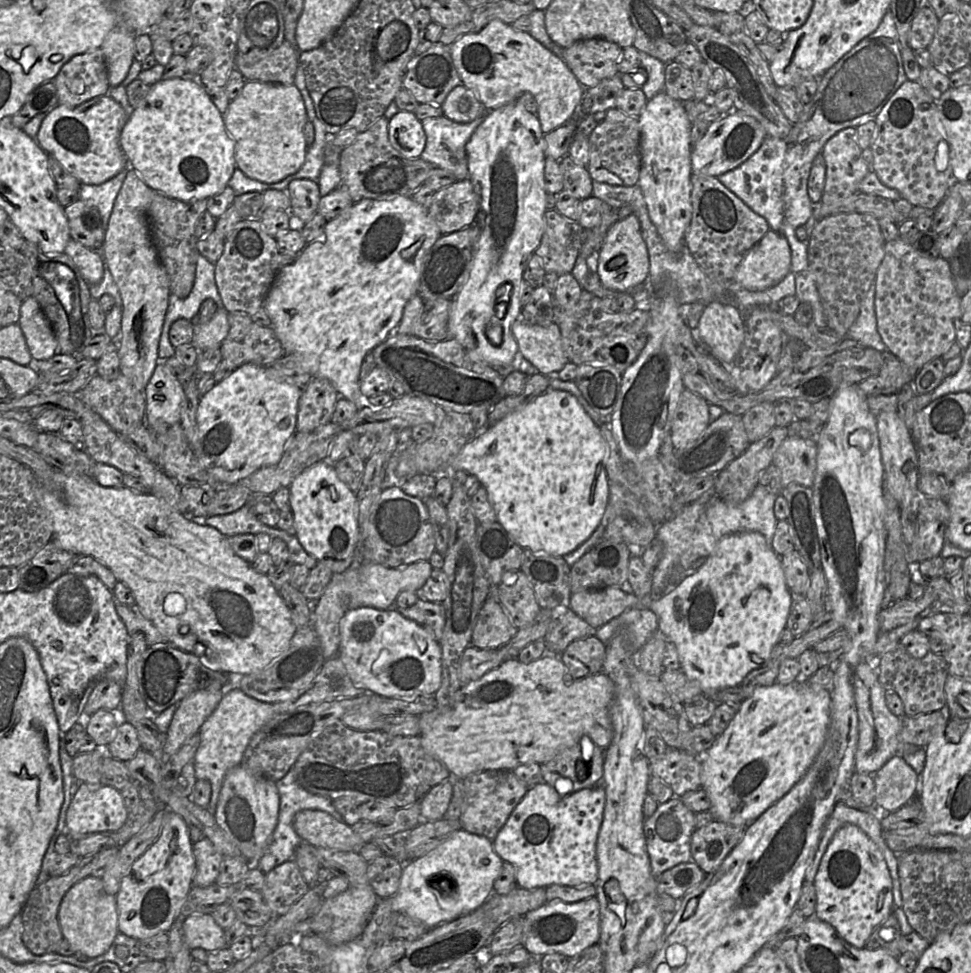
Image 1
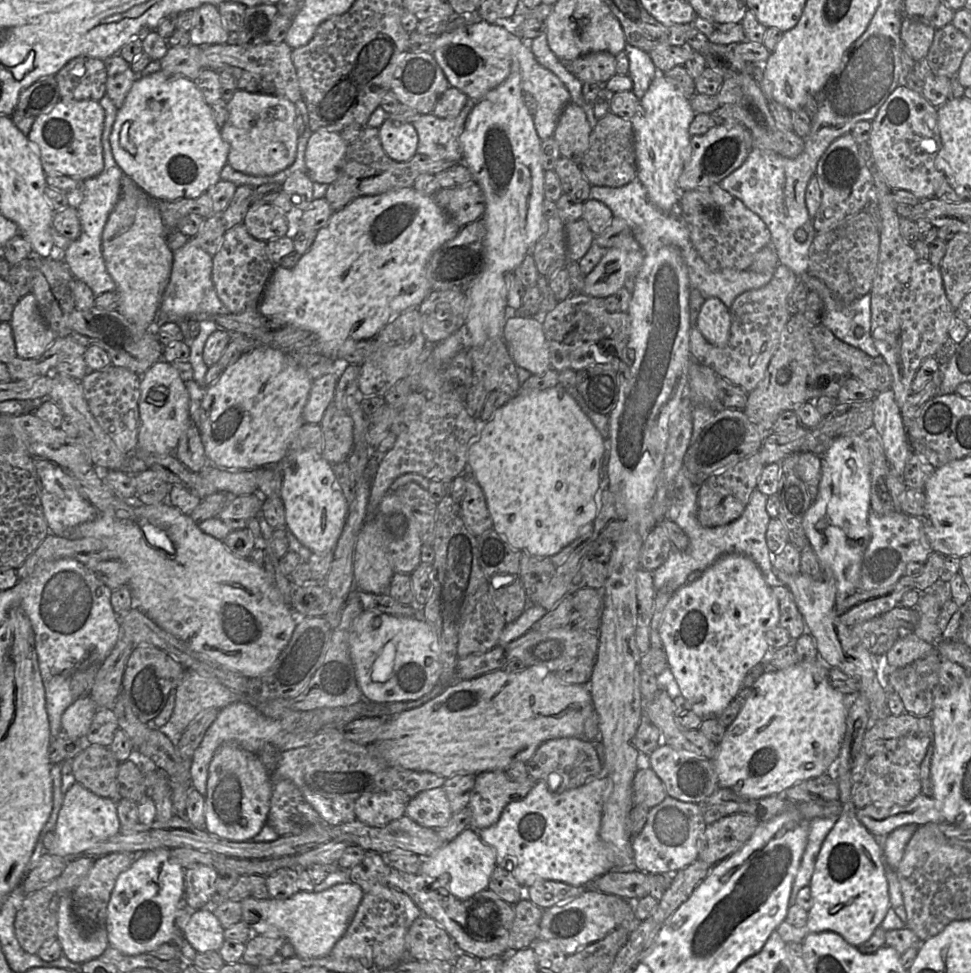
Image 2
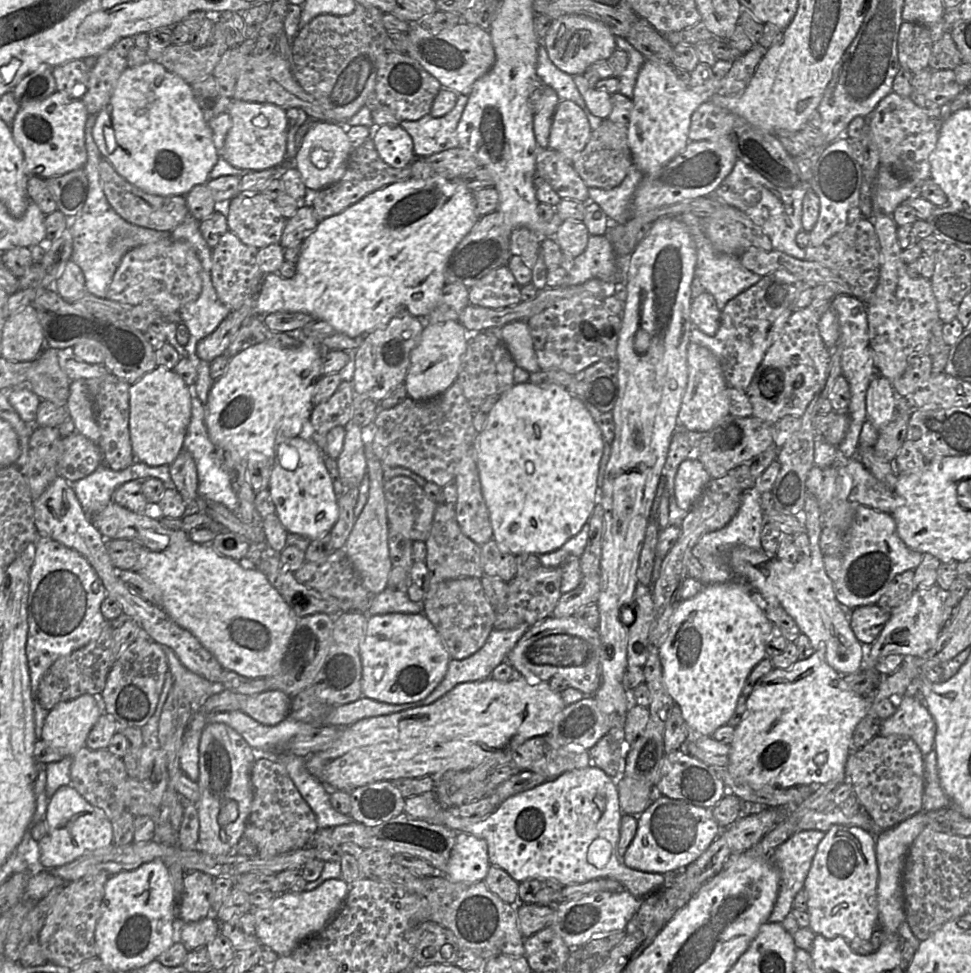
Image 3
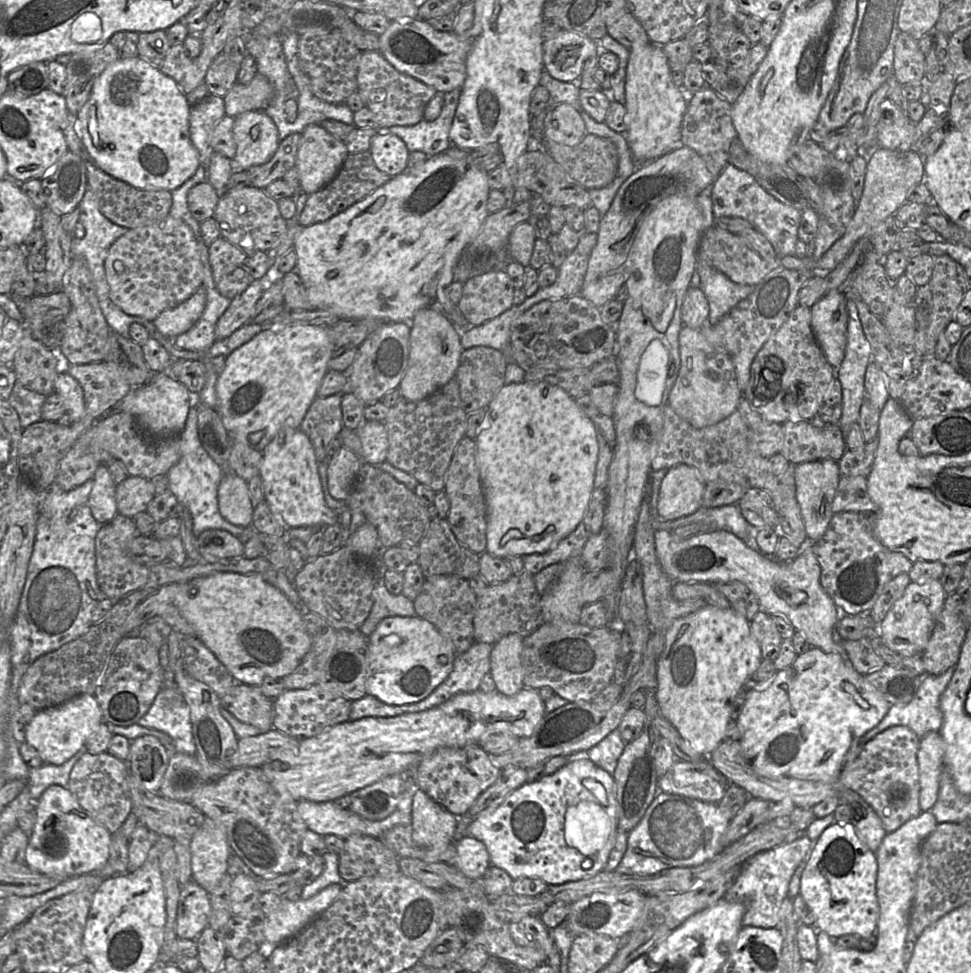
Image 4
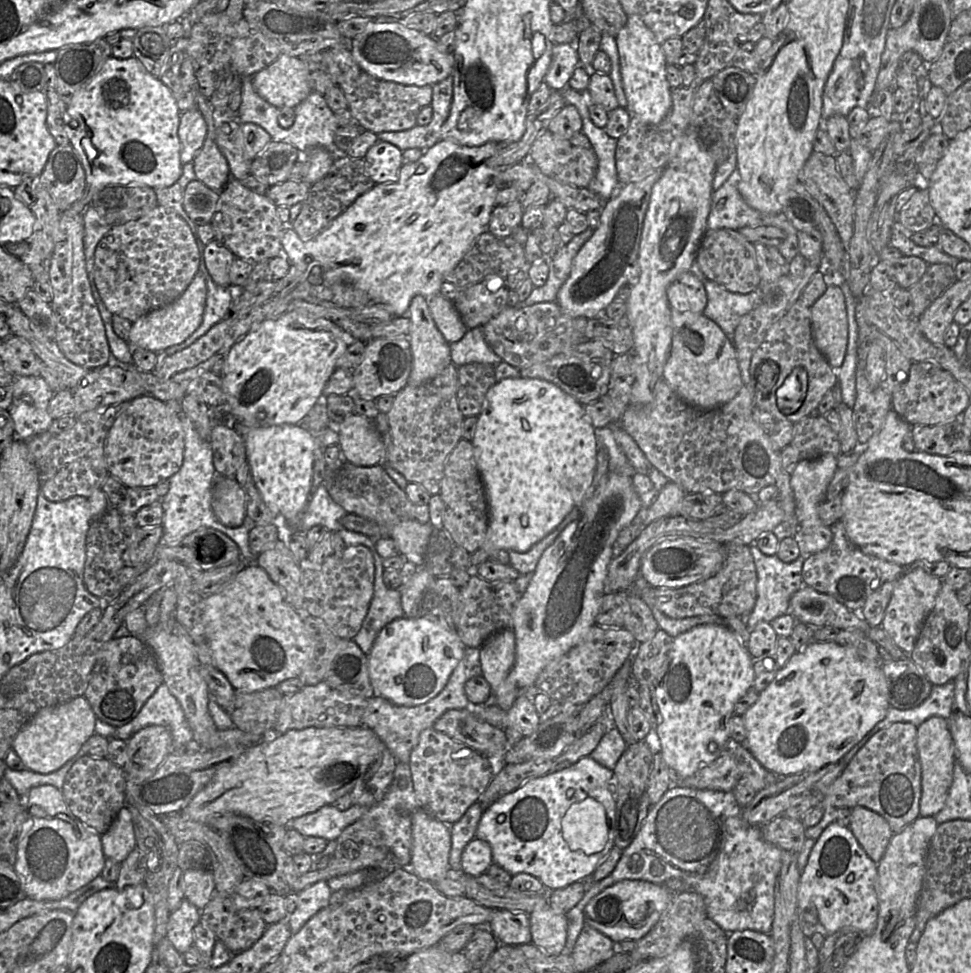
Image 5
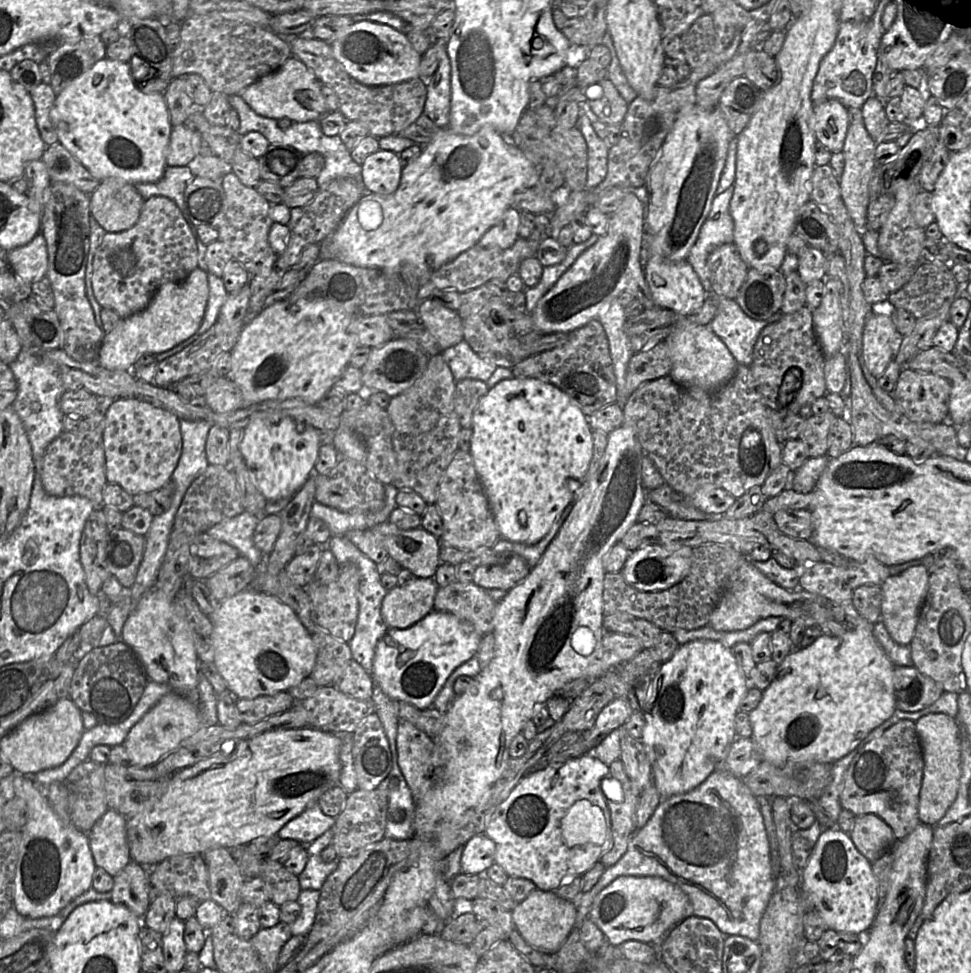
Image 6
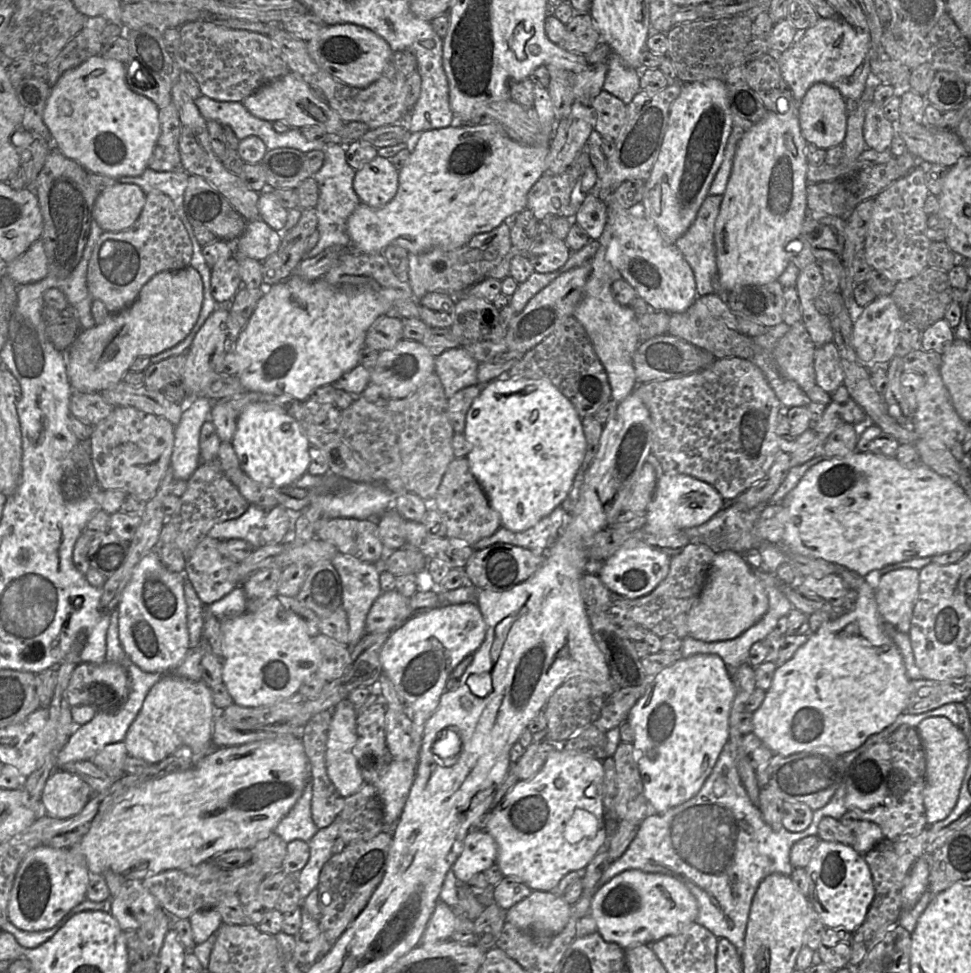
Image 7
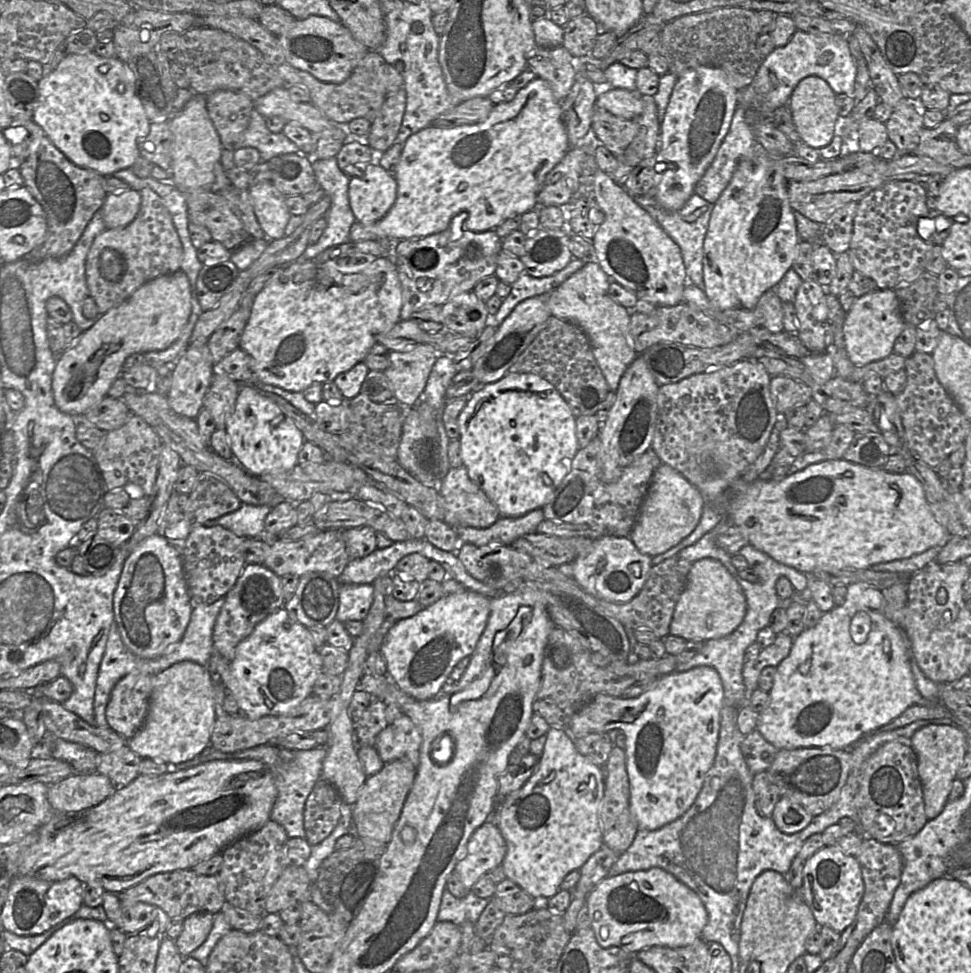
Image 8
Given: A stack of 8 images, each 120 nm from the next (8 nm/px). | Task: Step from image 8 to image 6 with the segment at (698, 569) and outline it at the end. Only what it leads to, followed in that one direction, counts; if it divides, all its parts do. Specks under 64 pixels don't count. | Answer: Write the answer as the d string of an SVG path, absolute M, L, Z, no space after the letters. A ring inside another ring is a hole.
M748 558L732 575L729 583L709 617L708 625L718 632L745 630L761 619L770 616L788 618L791 621L802 620L807 627L819 626L833 619L833 604L827 598L800 588L788 590L775 584L763 575Z

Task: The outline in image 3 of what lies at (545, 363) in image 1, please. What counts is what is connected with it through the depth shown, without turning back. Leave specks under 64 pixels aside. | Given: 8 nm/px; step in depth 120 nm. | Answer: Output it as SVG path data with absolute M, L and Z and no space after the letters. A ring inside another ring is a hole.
M513 321L499 329L499 338L510 353L513 362L528 373L540 371L533 340L526 321Z

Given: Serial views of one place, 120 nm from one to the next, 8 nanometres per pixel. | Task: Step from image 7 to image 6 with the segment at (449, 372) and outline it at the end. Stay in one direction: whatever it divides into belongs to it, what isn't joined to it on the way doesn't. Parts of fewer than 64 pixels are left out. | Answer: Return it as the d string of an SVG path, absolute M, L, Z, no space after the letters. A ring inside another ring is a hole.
M464 339L441 354L456 382L466 378L486 382L497 367L475 353Z

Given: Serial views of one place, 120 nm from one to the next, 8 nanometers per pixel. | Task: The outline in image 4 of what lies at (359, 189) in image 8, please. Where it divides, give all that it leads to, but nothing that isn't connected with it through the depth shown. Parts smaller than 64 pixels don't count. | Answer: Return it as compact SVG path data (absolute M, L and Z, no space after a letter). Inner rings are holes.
M392 133L376 134L369 151L376 167L391 177L397 176L407 168L410 151L405 142Z

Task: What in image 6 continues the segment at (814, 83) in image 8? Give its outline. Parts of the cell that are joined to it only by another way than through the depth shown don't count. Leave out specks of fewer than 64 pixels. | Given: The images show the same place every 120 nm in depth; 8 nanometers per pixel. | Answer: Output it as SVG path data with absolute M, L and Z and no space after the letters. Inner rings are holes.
M826 99L814 105L811 128L817 141L831 153L843 150L848 127L848 109L839 100Z

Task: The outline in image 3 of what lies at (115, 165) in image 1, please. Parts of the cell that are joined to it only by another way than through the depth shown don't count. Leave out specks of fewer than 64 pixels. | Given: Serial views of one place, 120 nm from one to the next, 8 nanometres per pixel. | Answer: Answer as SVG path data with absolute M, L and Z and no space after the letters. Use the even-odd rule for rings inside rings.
M59 91L40 102L21 107L10 128L24 155L25 174L47 179L83 168L87 161L85 127L88 116L80 99Z

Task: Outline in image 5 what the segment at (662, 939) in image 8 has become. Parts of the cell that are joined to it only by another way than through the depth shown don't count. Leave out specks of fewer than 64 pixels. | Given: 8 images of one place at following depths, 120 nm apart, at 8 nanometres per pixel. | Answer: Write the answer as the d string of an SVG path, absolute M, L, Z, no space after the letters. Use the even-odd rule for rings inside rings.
M622 880L605 888L592 898L584 909L585 925L609 937L615 944L624 940L637 941L657 923L668 906L673 892L664 885L645 880Z

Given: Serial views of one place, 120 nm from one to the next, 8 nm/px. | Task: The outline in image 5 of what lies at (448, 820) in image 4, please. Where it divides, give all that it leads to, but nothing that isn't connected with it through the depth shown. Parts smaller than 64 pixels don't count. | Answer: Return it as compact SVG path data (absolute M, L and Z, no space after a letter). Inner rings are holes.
M418 809L412 815L412 847L409 869L420 879L436 885L449 867L451 825Z

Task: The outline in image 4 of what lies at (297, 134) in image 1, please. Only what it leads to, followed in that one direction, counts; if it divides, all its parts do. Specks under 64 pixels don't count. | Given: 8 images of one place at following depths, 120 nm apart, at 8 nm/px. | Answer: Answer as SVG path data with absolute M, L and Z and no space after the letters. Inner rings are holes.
M264 110L247 111L233 118L236 154L230 159L232 171L247 171L269 161L280 142L274 121Z

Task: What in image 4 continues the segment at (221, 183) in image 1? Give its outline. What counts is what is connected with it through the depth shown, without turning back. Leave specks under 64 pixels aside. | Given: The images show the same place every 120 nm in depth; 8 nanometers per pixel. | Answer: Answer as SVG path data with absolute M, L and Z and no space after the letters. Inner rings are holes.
M138 56L126 59L119 58L110 64L95 81L89 99L80 109L76 118L81 122L81 140L89 155L100 169L112 177L139 189L173 191L193 176L200 165L199 153L190 139L189 111L190 105L186 99L186 95L181 91L176 82L169 76L163 74L159 68L151 65Z

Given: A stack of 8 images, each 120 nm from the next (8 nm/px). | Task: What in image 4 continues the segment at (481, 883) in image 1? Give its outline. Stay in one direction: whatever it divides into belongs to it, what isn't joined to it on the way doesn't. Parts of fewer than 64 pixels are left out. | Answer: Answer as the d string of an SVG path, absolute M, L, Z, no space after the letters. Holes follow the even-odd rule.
M464 835L456 842L456 866L467 877L481 879L491 865L489 852L483 842Z

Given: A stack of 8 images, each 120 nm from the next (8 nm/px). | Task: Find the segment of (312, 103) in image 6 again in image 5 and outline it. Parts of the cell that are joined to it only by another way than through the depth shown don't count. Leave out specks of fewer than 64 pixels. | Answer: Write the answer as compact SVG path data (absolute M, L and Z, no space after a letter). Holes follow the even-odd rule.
M287 54L254 74L251 82L256 93L278 109L295 108L312 91L306 64Z

